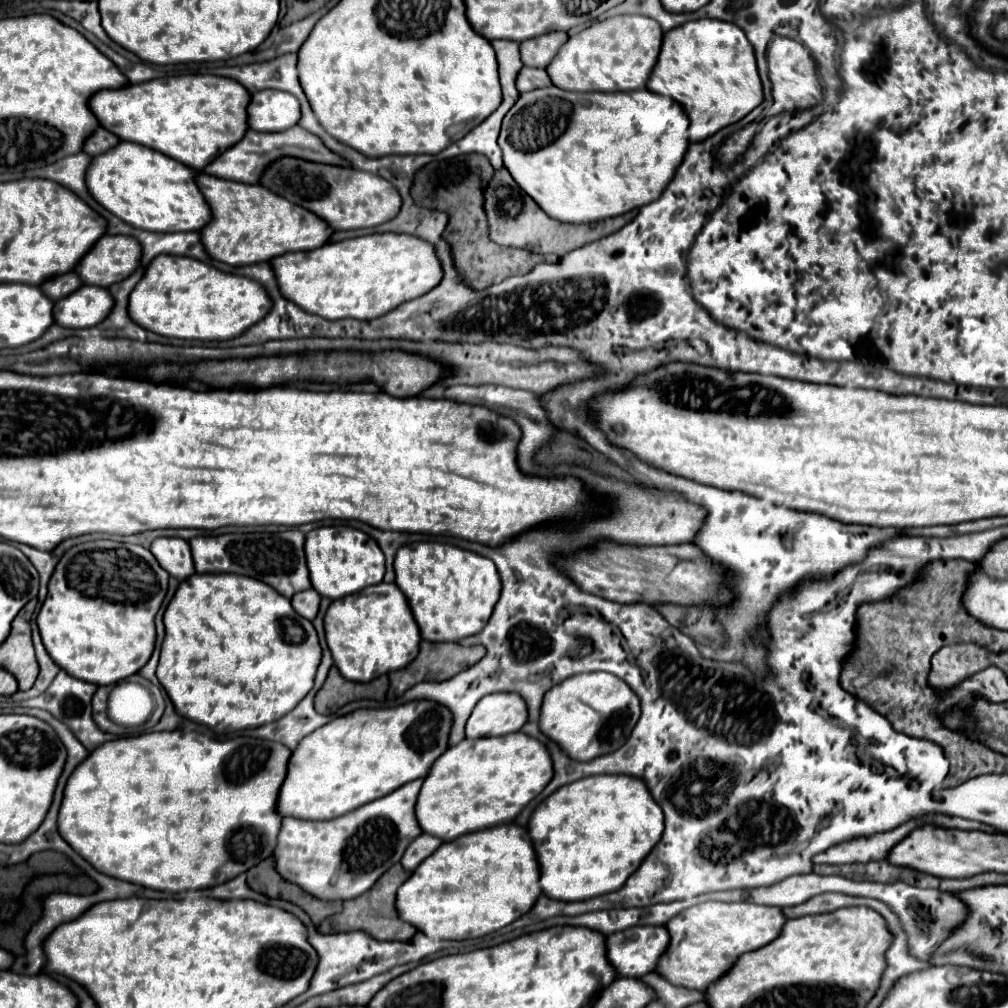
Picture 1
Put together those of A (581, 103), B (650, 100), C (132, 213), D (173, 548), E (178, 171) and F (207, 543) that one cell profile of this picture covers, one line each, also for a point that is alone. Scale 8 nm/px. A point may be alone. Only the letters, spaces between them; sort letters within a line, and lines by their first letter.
A B
C E
D
F

